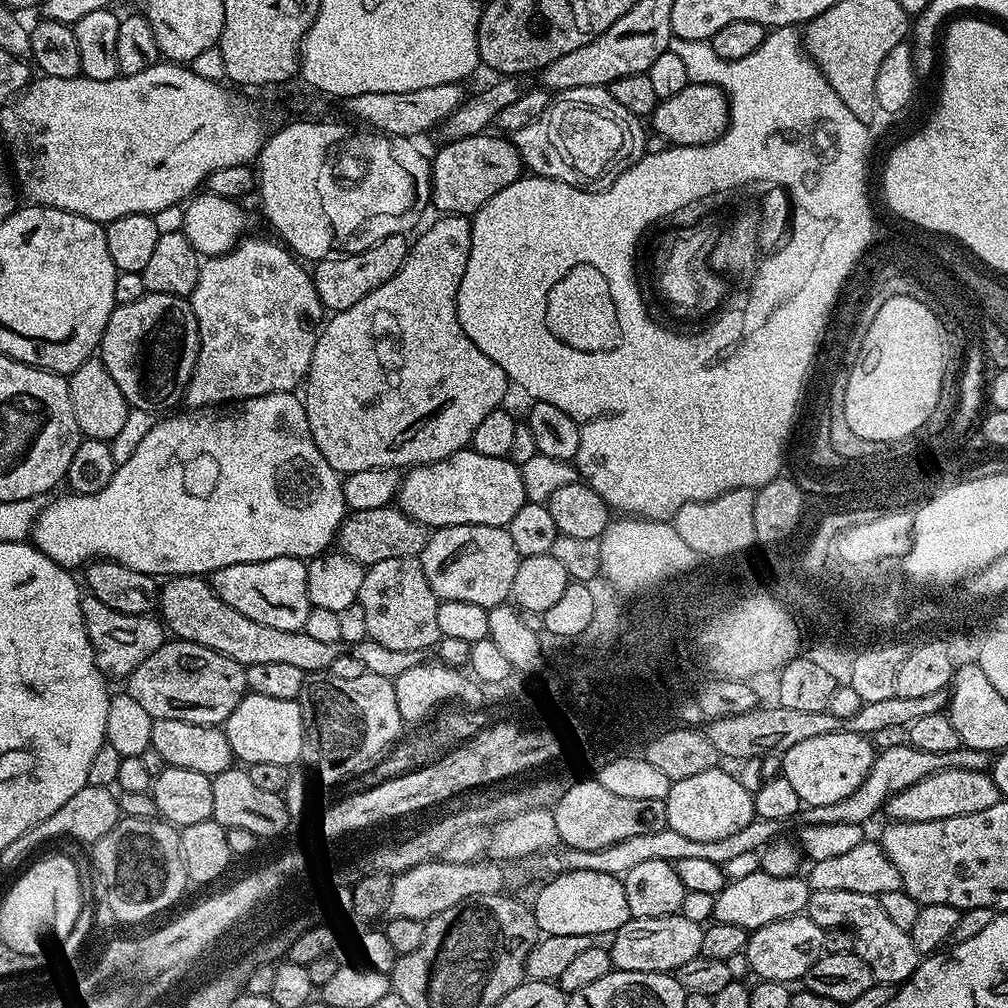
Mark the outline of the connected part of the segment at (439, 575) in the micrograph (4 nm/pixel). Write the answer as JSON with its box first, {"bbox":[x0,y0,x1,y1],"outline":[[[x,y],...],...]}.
{"bbox":[418,524,521,608],"outline":[[[459,524],[437,528],[431,533],[418,557],[426,582],[440,600],[474,602],[474,606],[496,608],[511,597],[514,574],[521,557],[510,538],[507,527]]]}

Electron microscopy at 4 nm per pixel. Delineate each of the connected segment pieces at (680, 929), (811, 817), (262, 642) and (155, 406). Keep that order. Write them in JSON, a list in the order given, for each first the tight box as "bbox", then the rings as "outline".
[{"bbox":[611,915,704,974],"outline":[[[682,915],[662,918],[630,918],[611,937],[612,967],[621,974],[675,974],[686,962],[700,955],[704,928]]]},{"bbox":[802,742,992,825],"outline":[[[901,742],[894,744],[886,750],[880,751],[873,759],[867,778],[863,780],[862,786],[850,796],[840,802],[831,803],[830,806],[807,807],[802,814],[804,822],[818,825],[834,825],[836,822],[850,822],[851,824],[864,824],[880,808],[887,803],[887,799],[893,794],[909,788],[914,782],[921,781],[932,773],[940,772],[944,768],[956,768],[964,770],[978,770],[985,772],[991,767],[992,756],[986,751],[974,750],[959,746],[954,751],[934,752],[922,751],[912,745]]]},{"bbox":[158,576,338,674],"outline":[[[177,576],[165,584],[168,585],[165,588],[163,585],[158,592],[158,612],[161,612],[159,615],[167,631],[177,640],[201,644],[245,666],[258,662],[287,662],[290,666],[298,666],[298,670],[306,674],[323,673],[338,655],[336,644],[318,642],[302,630],[274,630],[274,626],[262,626],[262,622],[254,622],[246,618],[246,614],[238,614],[234,606],[226,606],[226,602],[218,598],[207,579]]]},{"bbox":[98,291,199,414],"outline":[[[145,291],[142,298],[113,308],[98,345],[98,359],[106,366],[110,378],[118,382],[118,390],[122,390],[132,408],[160,414],[163,408],[185,395],[199,349],[198,322],[191,303],[183,296]]]}]

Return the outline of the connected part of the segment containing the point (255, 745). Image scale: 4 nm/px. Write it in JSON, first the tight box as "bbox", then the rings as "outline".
{"bbox":[222,692,306,766],"outline":[[[248,692],[238,706],[234,706],[222,727],[230,742],[233,757],[244,766],[258,762],[278,762],[292,766],[304,752],[306,721],[301,705],[296,700],[266,698],[266,694]]]}

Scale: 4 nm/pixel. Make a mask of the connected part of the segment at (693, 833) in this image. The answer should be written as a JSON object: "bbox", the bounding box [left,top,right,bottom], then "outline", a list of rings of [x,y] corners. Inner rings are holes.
{"bbox":[668,767,756,842],"outline":[[[723,767],[710,768],[704,773],[694,774],[693,777],[682,778],[673,783],[668,791],[668,827],[685,838],[693,839],[694,842],[714,842],[715,839],[727,838],[732,834],[738,834],[756,816],[754,796],[751,791],[747,792],[734,777],[728,772],[723,772]]]}

